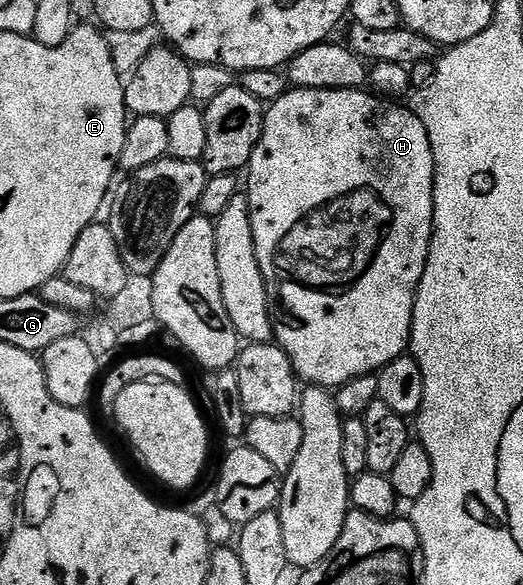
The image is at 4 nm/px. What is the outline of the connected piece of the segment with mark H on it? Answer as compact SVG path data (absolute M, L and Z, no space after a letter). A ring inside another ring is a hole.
M302 87L289 89L284 95L268 104L263 133L259 137L259 145L255 145L255 153L251 157L247 168L247 176L249 175L247 194L249 197L249 212L251 213L251 229L255 241L255 257L259 261L259 269L263 273L263 281L269 294L269 315L273 318L273 337L277 346L284 349L287 357L291 357L291 365L295 369L298 380L314 387L336 389L355 377L377 375L387 364L395 361L399 356L406 354L410 350L409 336L413 333L413 306L417 296L417 286L421 284L421 278L425 272L427 257L429 256L429 246L433 240L433 146L429 140L427 129L423 125L421 118L417 116L416 110L409 108L408 111L407 108L401 106L405 105L397 101L390 101L384 97L378 97L365 89L355 91L351 89L303 89Z

